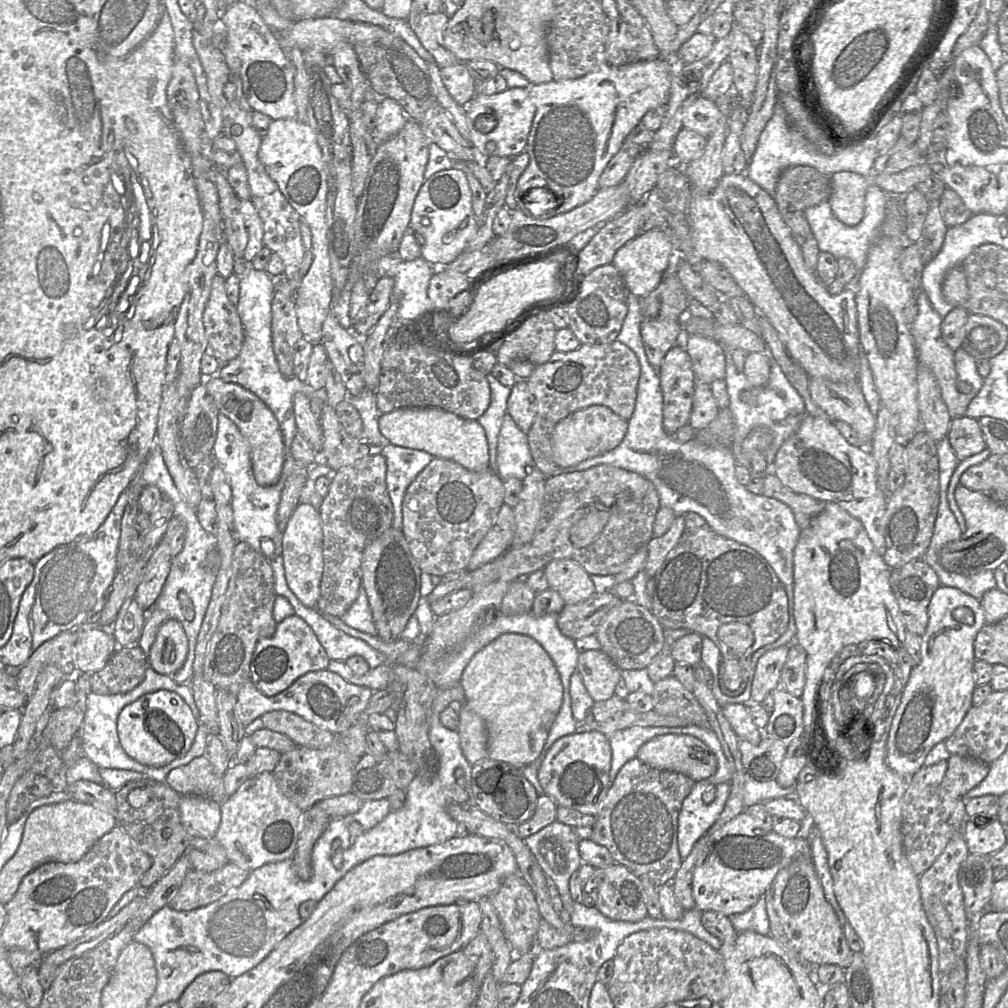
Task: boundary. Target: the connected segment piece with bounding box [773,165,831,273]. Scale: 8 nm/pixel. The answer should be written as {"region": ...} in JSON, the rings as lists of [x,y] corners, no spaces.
{"region":[[[792,166],[779,176],[773,194],[777,208],[789,228],[792,237],[800,247],[806,266],[816,273],[816,265],[820,250],[805,217],[806,209],[828,201],[831,193],[831,178],[811,166]]]}

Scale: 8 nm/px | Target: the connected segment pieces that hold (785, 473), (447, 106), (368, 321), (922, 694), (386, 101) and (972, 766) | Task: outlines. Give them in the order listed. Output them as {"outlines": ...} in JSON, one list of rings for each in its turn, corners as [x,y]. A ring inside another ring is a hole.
{"outlines":[[[[806,413],[799,428],[777,451],[774,465],[776,476],[790,490],[835,503],[858,519],[875,549],[883,555],[887,494],[878,486],[876,461],[868,448],[857,448],[849,444],[833,420]]],[[[434,61],[427,62],[427,67],[431,78],[432,89],[438,104],[450,116],[462,137],[470,142],[470,130],[465,107],[458,104],[448,93],[440,77],[440,67]]],[[[391,277],[377,281],[364,312],[353,322],[352,331],[362,336],[371,332],[390,304],[393,286],[394,279]]],[[[940,585],[932,595],[928,617],[926,631],[921,636],[921,661],[913,667],[904,687],[887,742],[888,766],[907,778],[924,765],[933,746],[953,734],[973,706],[972,695],[976,687],[974,641],[986,625],[985,611],[978,599],[958,588],[944,585]],[[959,607],[972,610],[973,624],[963,624],[954,618],[953,611]]],[[[380,97],[376,113],[376,127],[373,131],[376,144],[379,145],[396,135],[408,119],[399,103],[389,97]]],[[[951,754],[941,787],[952,797],[964,798],[987,776],[989,768],[980,760]]]]}

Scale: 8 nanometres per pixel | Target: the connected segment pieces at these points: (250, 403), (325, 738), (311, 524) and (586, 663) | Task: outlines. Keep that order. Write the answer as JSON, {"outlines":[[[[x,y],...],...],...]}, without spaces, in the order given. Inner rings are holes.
{"outlines":[[[[217,375],[206,377],[205,386],[219,413],[238,427],[250,446],[251,463],[256,483],[262,487],[274,485],[280,477],[284,462],[284,441],[280,426],[272,411],[254,393],[242,386],[225,382]]],[[[285,710],[267,712],[261,719],[265,728],[288,736],[297,746],[325,748],[331,745],[336,737],[301,716]]],[[[299,503],[282,534],[282,559],[286,582],[296,597],[308,608],[316,608],[323,573],[323,531],[319,510]]],[[[602,650],[581,652],[577,671],[594,702],[612,697],[621,678],[621,669]]]]}

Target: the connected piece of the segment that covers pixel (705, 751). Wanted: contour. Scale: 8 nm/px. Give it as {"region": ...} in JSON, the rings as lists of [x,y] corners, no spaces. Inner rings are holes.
{"region":[[[687,734],[658,735],[643,744],[637,758],[646,765],[684,774],[697,782],[717,770],[717,758],[698,738]]]}

